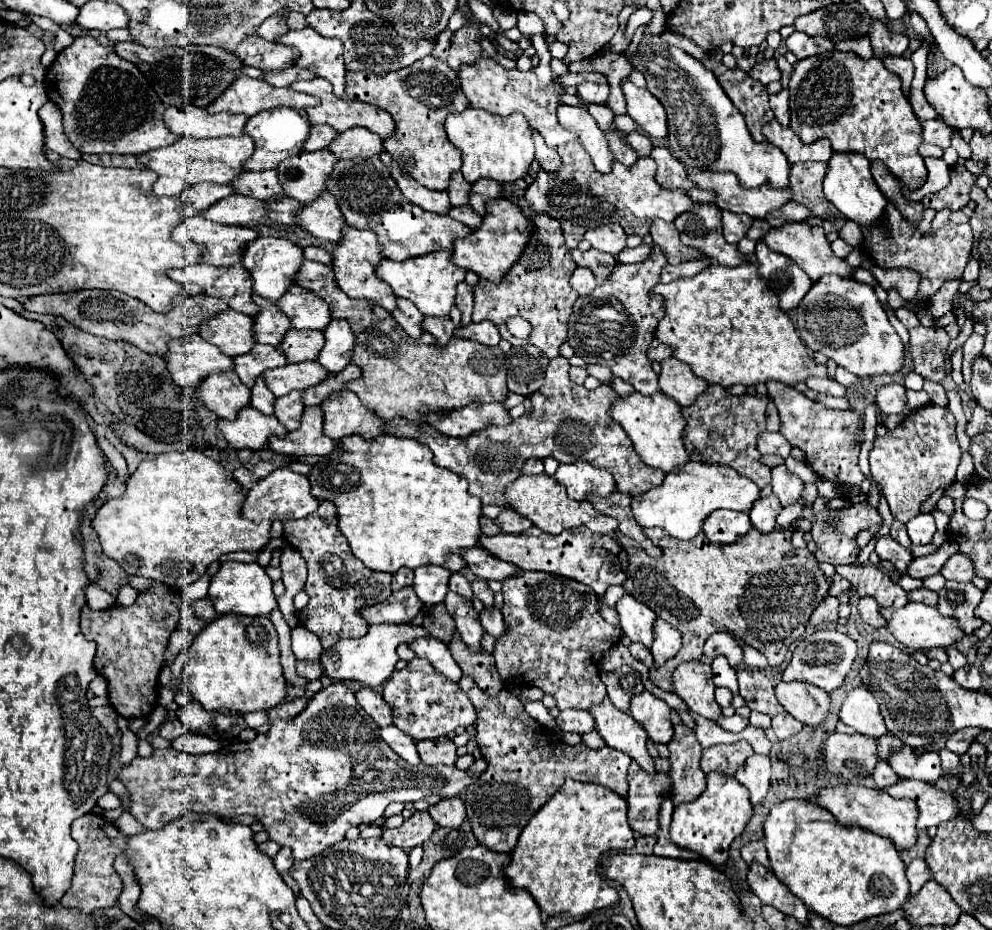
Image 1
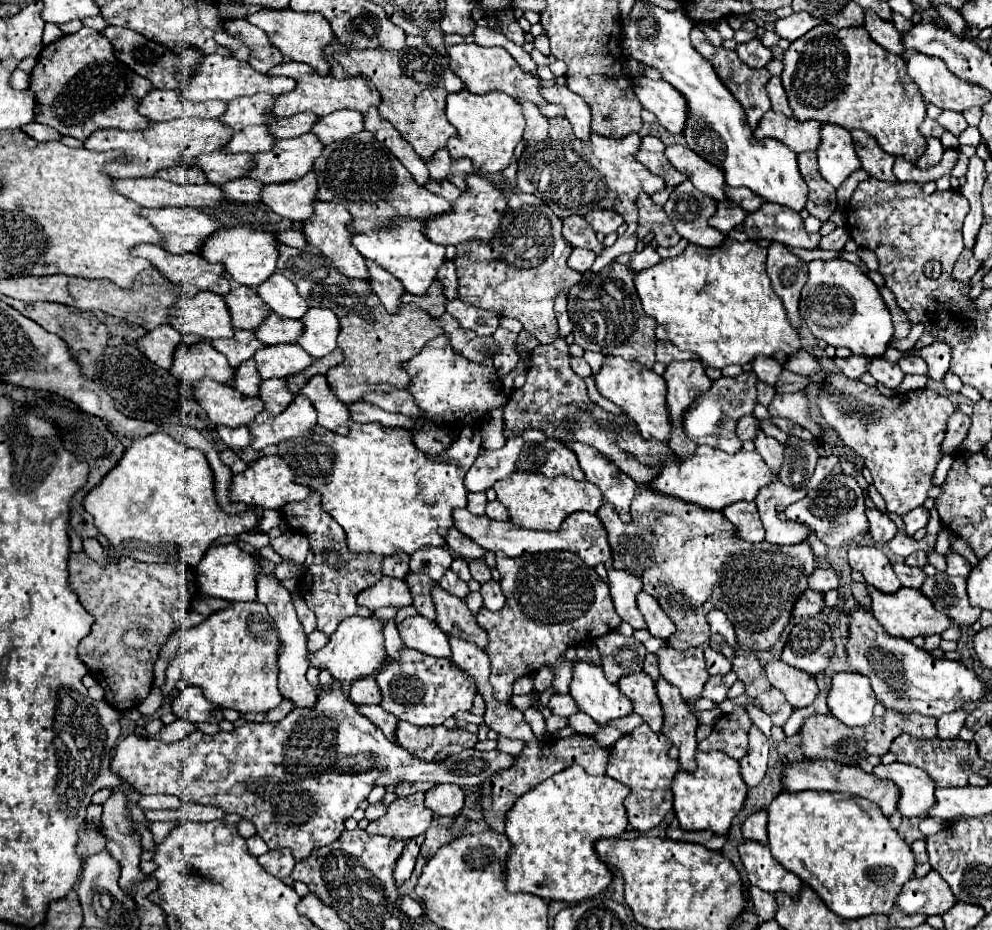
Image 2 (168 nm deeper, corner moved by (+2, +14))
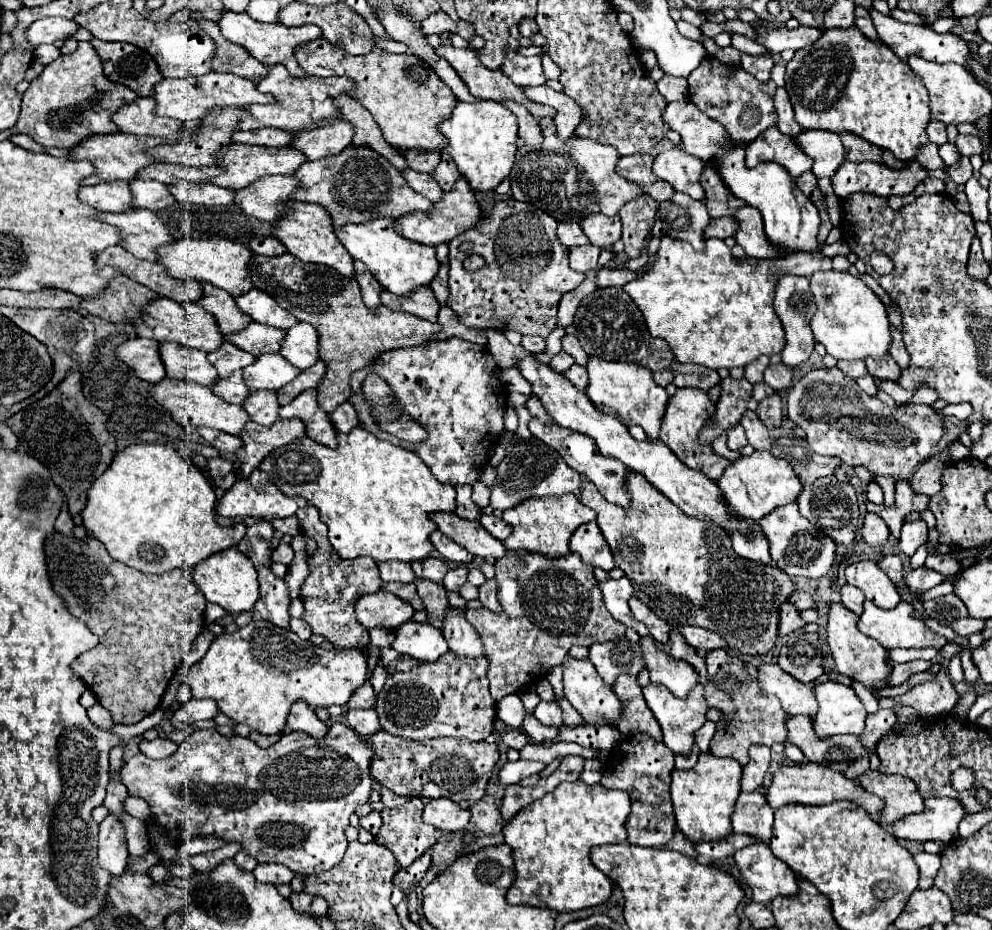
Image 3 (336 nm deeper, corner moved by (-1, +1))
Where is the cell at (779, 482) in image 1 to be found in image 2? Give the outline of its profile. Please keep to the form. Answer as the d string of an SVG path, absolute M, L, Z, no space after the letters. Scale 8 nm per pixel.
M759 433L753 443L755 443L757 453L759 453L759 455L763 457L763 461L769 465L769 469L773 469L773 471L779 475L779 471L781 471L781 461L783 461L783 453L785 453L783 445L781 445L779 441L775 441L775 439L763 435L763 433Z

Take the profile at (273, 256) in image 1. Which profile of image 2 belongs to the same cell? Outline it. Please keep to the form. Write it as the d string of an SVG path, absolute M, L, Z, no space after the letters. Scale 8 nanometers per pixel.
M231 227L221 229L221 233L213 233L201 247L199 255L205 257L209 263L223 263L227 273L231 273L231 277L237 283L257 287L261 285L261 281L267 281L267 277L271 277L273 271L277 271L277 245L279 241L269 231L251 227Z

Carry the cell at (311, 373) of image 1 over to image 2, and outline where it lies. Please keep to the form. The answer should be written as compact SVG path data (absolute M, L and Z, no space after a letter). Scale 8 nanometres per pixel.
M297 343L271 345L259 349L253 359L263 379L271 379L271 377L287 379L293 373L299 373L301 369L307 369L313 363L313 357L309 357Z

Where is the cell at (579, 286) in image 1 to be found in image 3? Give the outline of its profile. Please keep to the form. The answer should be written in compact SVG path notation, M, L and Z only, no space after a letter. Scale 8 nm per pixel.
M588 244L588 246L572 246L568 248L568 254L570 254L570 268L576 270L576 272L590 272L598 266L598 254L600 254L600 248L594 246L594 244Z

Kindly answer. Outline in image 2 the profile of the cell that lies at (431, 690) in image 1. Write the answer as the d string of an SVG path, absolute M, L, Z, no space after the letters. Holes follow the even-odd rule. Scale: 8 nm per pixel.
M403 647L401 657L397 661L391 659L389 665L385 665L385 669L375 675L375 679L383 695L381 707L401 721L409 721L413 725L423 727L441 725L447 717L453 717L457 711L469 711L477 693L475 681L467 673L457 669L451 659L437 659L407 647ZM413 681L421 683L419 691L411 685Z

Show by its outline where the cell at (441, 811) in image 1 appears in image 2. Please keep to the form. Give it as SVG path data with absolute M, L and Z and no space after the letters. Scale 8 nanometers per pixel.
M435 785L425 795L425 805L437 815L457 815L463 807L463 789L457 785Z

